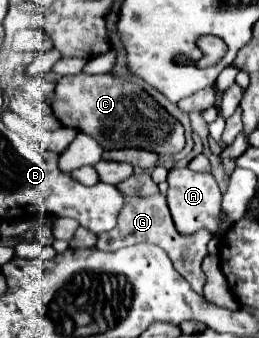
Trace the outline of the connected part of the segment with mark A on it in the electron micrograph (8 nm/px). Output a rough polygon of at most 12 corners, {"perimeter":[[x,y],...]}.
{"perimeter":[[168,173],[178,233],[218,237],[222,193],[210,173]]}

